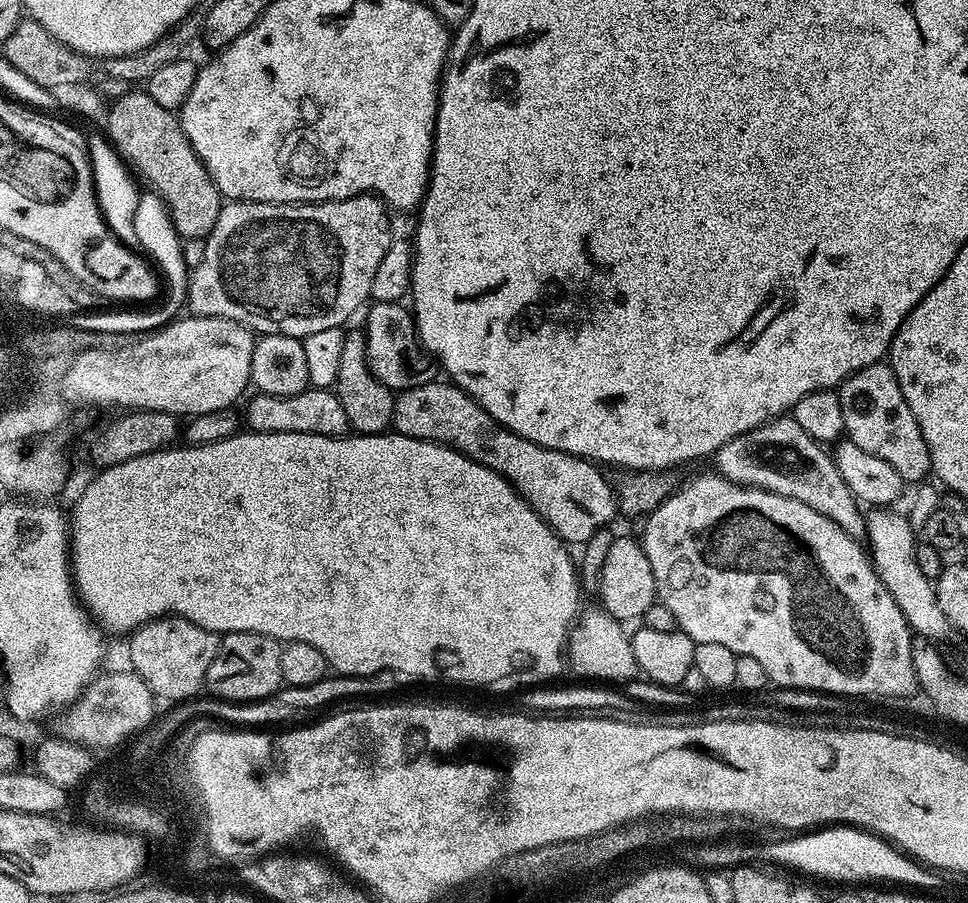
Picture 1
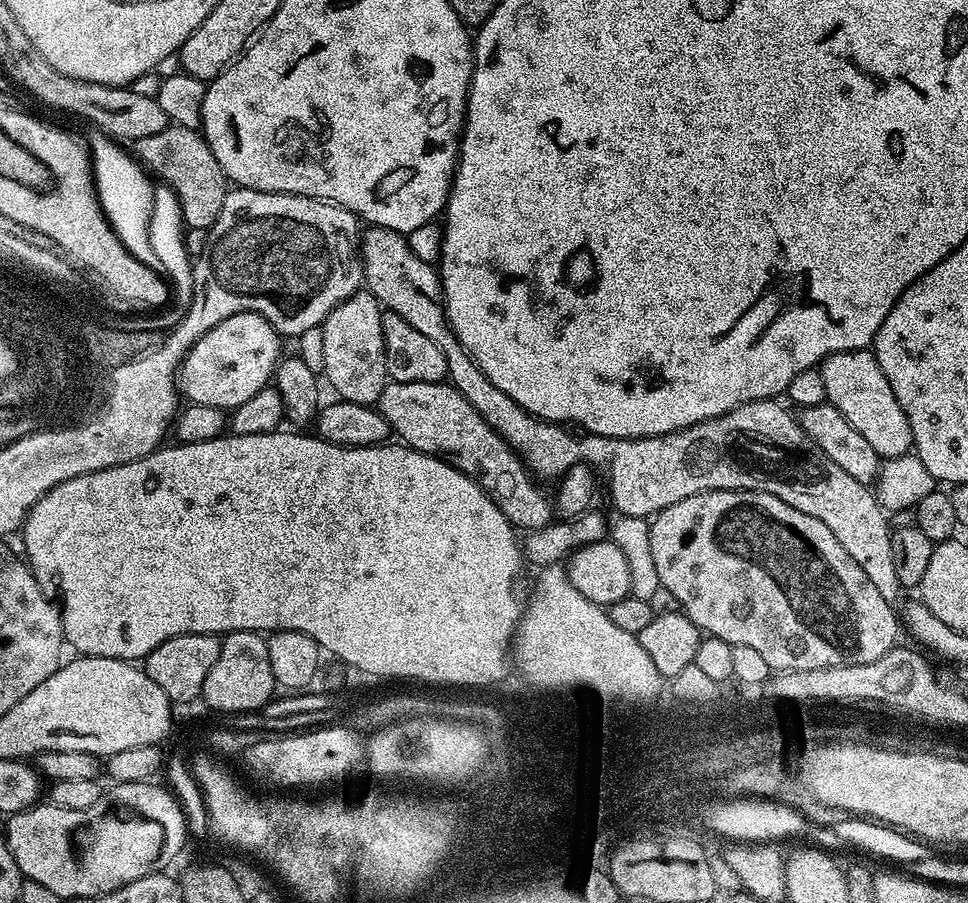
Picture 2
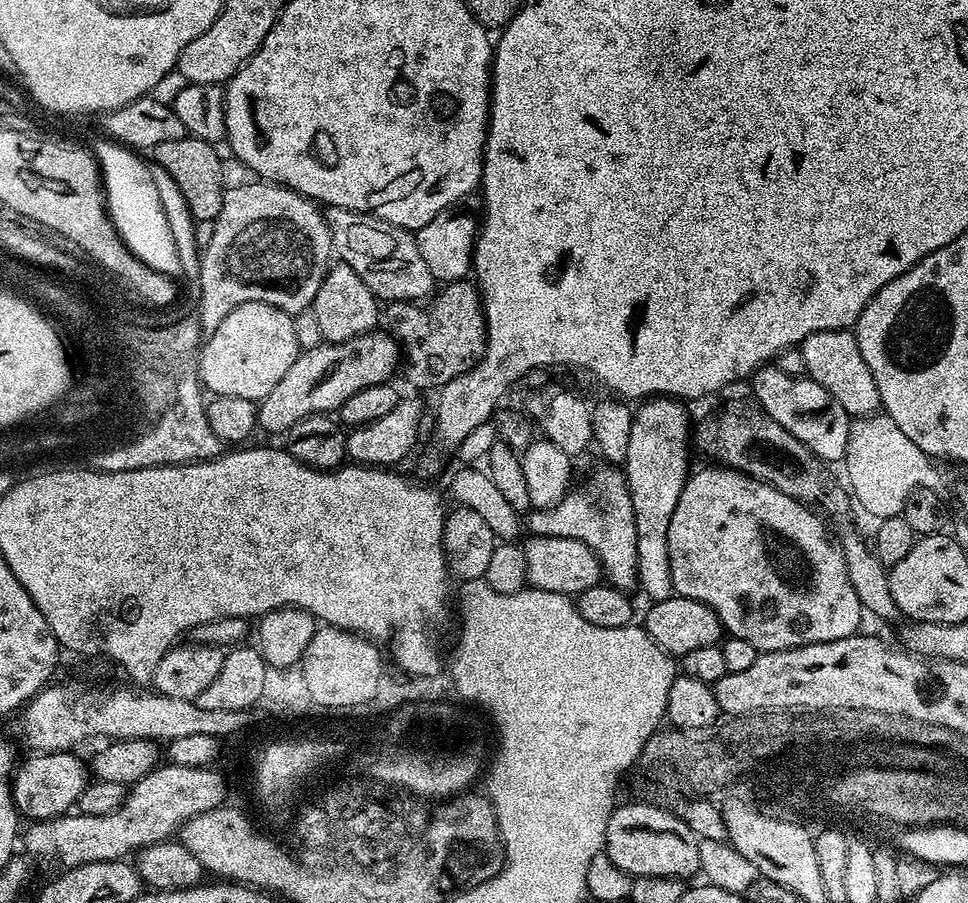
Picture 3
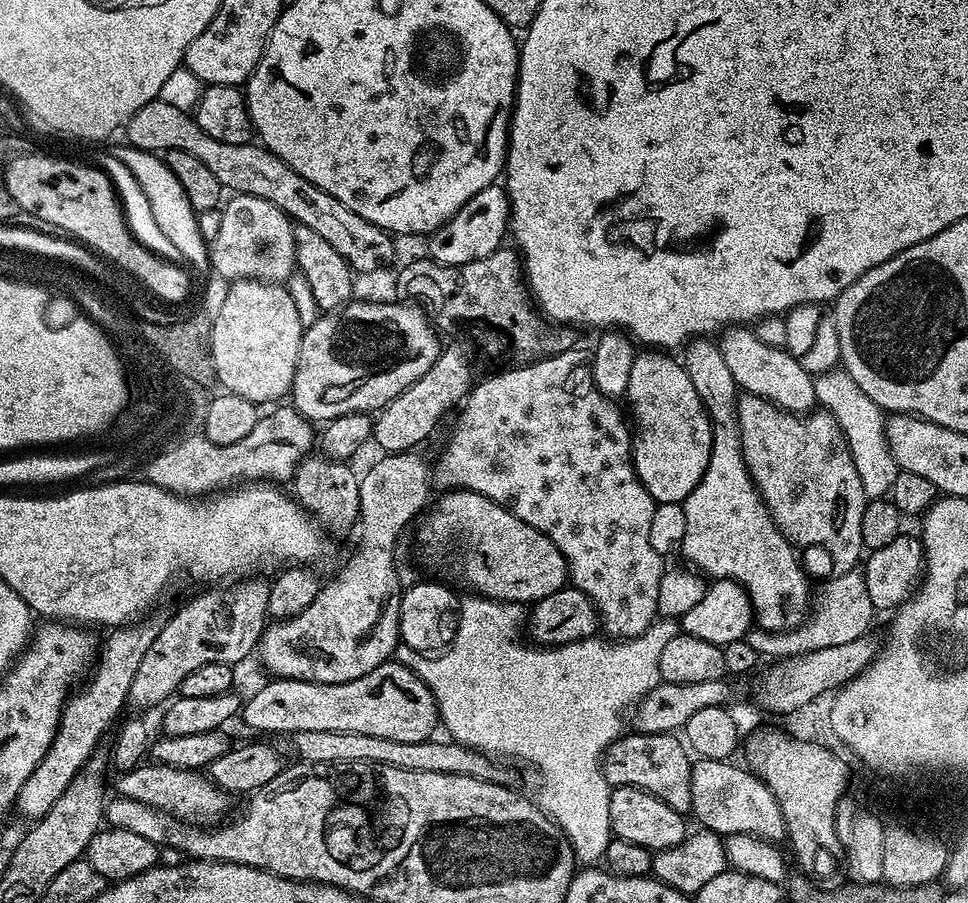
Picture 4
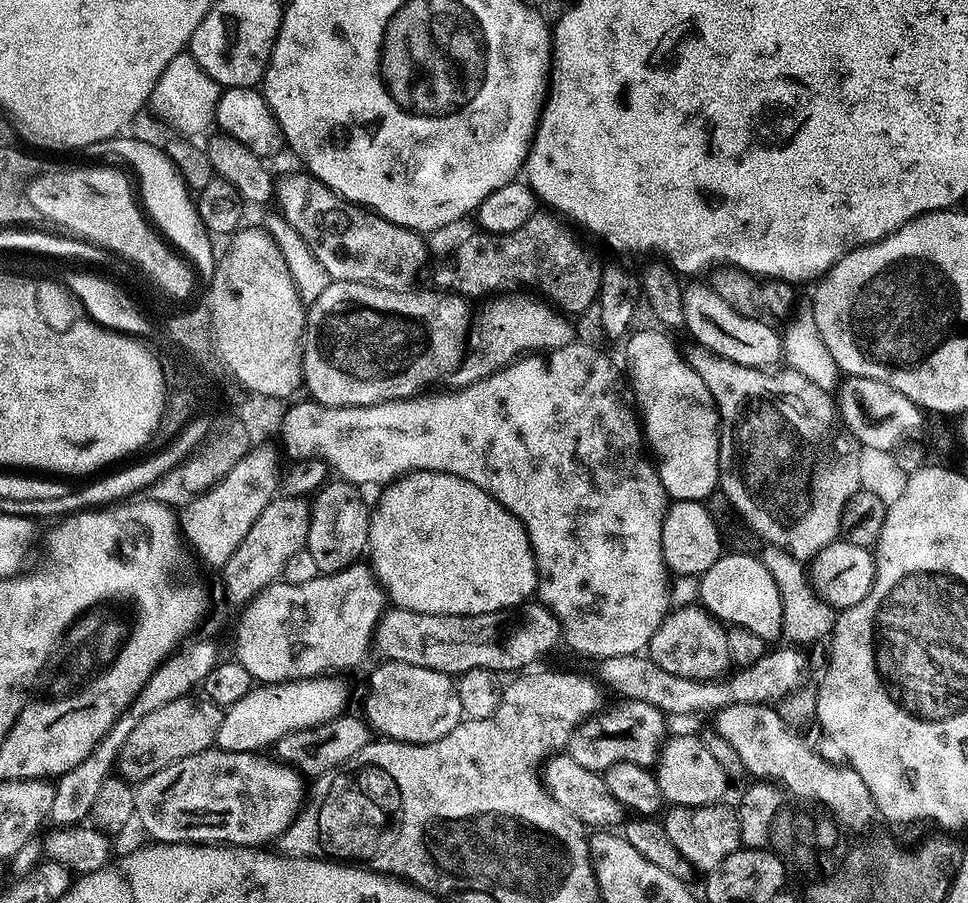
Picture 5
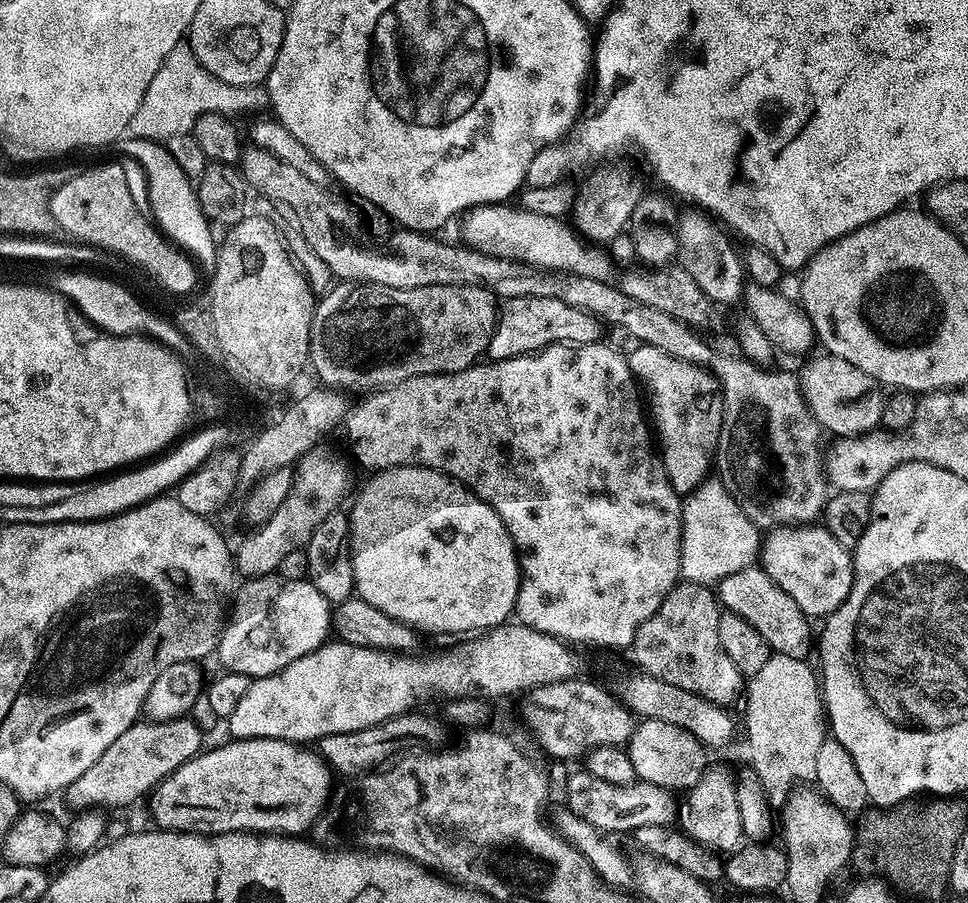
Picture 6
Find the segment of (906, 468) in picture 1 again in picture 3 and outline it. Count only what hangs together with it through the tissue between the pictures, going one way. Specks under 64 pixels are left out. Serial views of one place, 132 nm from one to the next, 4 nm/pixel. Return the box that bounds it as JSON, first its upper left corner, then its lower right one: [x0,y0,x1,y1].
[798,330,880,417]

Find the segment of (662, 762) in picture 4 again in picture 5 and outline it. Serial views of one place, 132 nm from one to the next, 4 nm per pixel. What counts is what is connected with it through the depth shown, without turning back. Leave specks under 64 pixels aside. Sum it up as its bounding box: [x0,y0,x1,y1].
[570,699,666,773]

